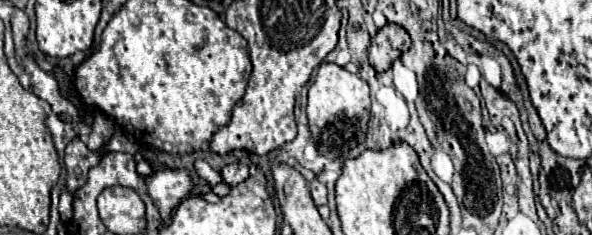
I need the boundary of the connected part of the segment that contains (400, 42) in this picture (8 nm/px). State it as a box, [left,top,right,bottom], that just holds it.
[368,24,410,72]

